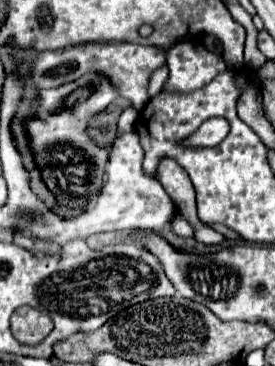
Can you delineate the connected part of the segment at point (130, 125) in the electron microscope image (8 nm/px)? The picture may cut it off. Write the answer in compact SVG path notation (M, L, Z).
M132 107L127 108L120 116L120 124L118 124L118 132L132 132L134 130L134 120L136 120L136 110Z

